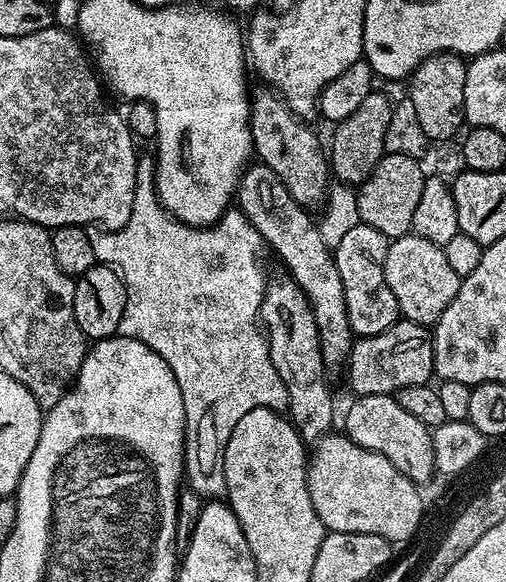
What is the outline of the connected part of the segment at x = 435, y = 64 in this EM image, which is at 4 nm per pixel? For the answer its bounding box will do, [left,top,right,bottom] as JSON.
[409,53,467,142]

